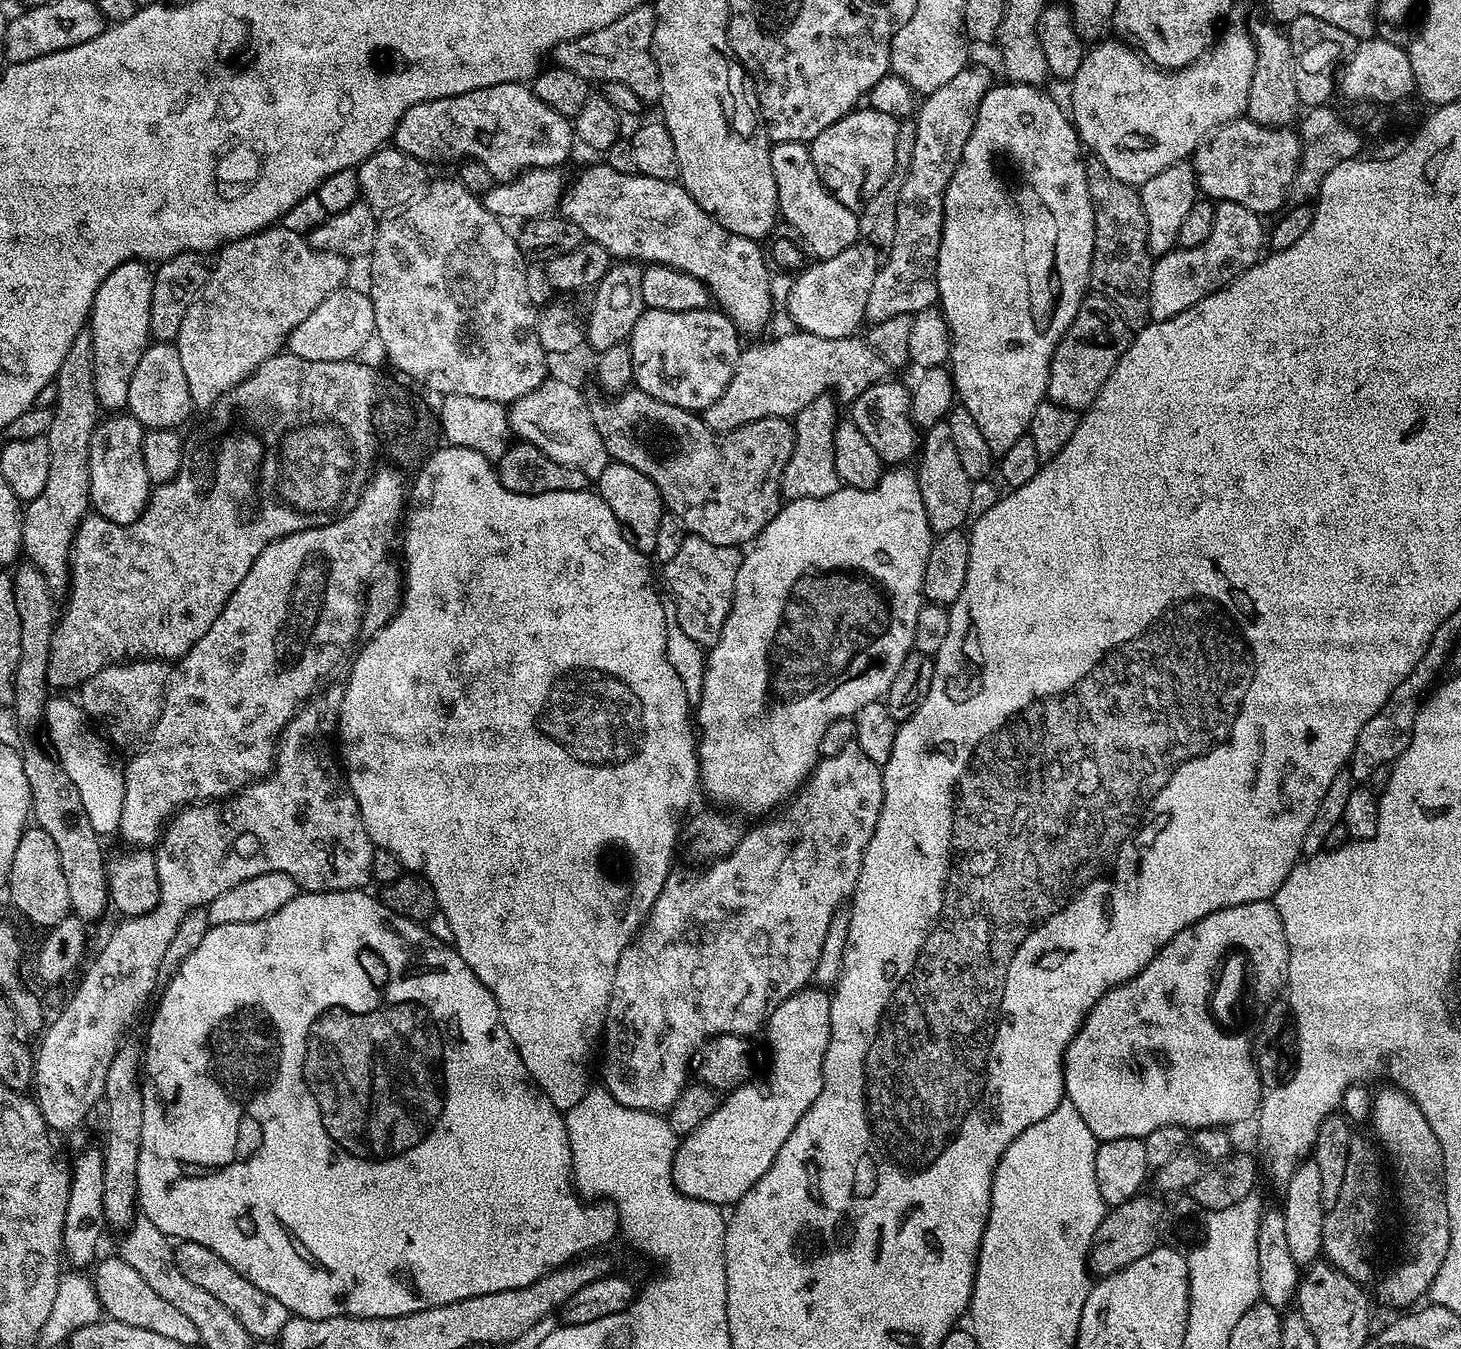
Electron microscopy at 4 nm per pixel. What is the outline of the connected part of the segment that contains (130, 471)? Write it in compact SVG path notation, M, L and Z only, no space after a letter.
M112 414L108 421L97 423L90 438L90 504L95 515L106 518L115 524L134 522L144 512L148 497L154 487L146 474L146 462L142 462L142 438L145 427L130 414Z

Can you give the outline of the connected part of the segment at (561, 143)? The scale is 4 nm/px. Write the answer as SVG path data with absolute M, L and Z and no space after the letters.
M527 83L499 84L410 106L397 122L391 143L428 166L439 160L477 160L503 182L529 168L560 166L572 152L574 124L558 110L550 110Z

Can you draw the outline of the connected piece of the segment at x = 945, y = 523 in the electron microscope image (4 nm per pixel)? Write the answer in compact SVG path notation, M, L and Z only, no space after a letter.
M937 422L925 432L928 433L925 436L923 433L918 448L920 468L917 467L915 473L922 494L922 506L926 506L926 518L933 533L959 532L970 520L970 498L974 481L966 478L966 470L962 470L962 462L958 458L958 450L954 446L954 437L950 435L947 422Z

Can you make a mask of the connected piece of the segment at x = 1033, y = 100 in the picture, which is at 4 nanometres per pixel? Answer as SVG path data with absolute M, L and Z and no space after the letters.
M1003 82L989 87L978 106L978 114L974 122L974 130L970 130L970 138L966 138L966 146L962 150L962 158L946 186L944 195L944 225L940 249L936 259L936 295L938 307L944 313L948 323L948 331L952 334L952 349L948 355L952 373L952 387L959 403L978 422L978 430L982 430L982 438L986 438L986 446L990 446L993 457L999 458L1018 438L1022 438L1031 429L1034 410L1045 403L1048 390L1050 362L1058 342L1066 334L1070 322L1074 322L1074 314L1078 314L1078 306L1083 302L1090 288L1092 275L1092 255L1094 254L1094 210L1090 202L1090 190L1086 186L1085 153L1082 151L1080 136L1076 125L1072 123L1069 113L1064 112L1039 87L1031 84L1013 84Z

